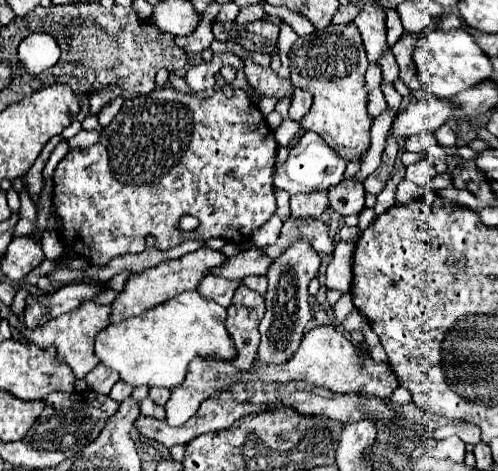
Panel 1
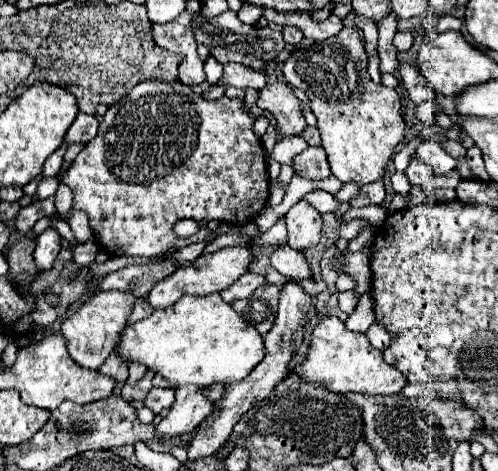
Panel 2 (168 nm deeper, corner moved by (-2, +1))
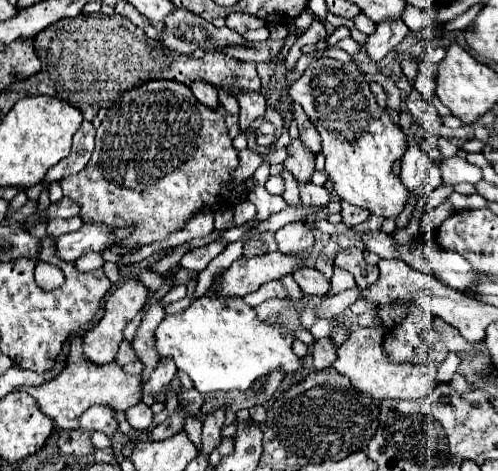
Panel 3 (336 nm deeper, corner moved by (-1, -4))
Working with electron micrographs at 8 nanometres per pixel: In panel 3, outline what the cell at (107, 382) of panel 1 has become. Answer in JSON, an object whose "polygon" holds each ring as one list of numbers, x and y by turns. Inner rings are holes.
{"polygon":[[122,341,120,351,118,351,118,355,116,355,116,363,118,363,122,369,126,369,126,373,132,373,132,375,142,373,142,363,138,361,138,357,136,357,130,341]]}

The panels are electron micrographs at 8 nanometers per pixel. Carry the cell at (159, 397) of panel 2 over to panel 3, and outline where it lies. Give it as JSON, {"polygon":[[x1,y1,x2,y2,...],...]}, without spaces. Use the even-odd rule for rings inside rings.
{"polygon":[[138,403,138,405,134,405,130,411,126,411,126,419,128,419,128,423,130,423,134,429,148,429,148,427,152,425,154,415,152,415,152,411,150,411,148,405]]}

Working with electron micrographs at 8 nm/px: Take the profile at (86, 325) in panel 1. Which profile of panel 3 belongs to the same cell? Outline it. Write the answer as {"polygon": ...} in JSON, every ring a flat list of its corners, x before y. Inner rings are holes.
{"polygon":[[138,279,126,281,124,285,120,285,120,287,110,295,110,299,106,301,106,307,104,307,104,319,102,319,96,327,92,327,90,331,84,333,84,355,86,355,88,361,92,361,92,363,96,363,96,365,106,365,106,363,114,361,114,357,116,357,116,353,118,353,118,347,120,347,120,341,124,339,124,335,122,335,124,327,126,327,126,325,132,321,132,317,144,307,148,295,150,295,148,287,144,287]]}

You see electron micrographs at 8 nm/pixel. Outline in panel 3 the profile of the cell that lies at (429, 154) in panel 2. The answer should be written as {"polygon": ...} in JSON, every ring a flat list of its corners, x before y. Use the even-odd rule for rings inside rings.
{"polygon":[[450,157,440,163,442,179,446,185,458,185,458,183,472,183,476,185,482,181,482,171,476,165,470,165,462,157]]}

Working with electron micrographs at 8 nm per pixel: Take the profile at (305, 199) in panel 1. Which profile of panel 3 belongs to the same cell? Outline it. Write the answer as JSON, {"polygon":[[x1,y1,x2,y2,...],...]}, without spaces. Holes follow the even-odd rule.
{"polygon":[[288,223,276,231,278,251,288,255,302,255,308,253,314,245,312,229,304,223]]}

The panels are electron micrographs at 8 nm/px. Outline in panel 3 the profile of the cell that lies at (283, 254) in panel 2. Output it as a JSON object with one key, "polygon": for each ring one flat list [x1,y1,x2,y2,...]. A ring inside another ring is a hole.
{"polygon":[[304,267,304,269,300,269,300,271,294,273,294,279,302,287,304,293,310,293,310,295,326,295,330,291,330,281,318,269]]}

